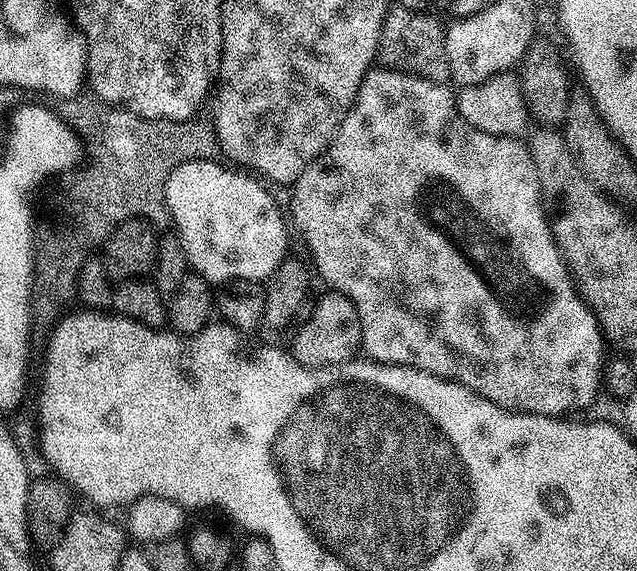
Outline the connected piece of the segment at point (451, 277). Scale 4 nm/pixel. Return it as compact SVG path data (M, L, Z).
M382 65L372 66L361 81L354 105L335 130L333 141L305 168L299 180L290 188L290 222L293 227L295 222L311 254L314 274L318 278L320 275L330 290L340 291L349 297L349 301L353 301L357 317L361 317L362 350L366 358L376 363L421 369L430 375L460 383L474 395L485 397L507 411L552 417L567 417L570 411L586 412L589 404L601 394L605 340L599 319L579 294L575 280L567 269L567 260L551 236L543 190L539 187L530 146L519 137L490 135L481 133L481 129L473 129L473 125L461 117L456 96L449 88L403 71L393 71Z

